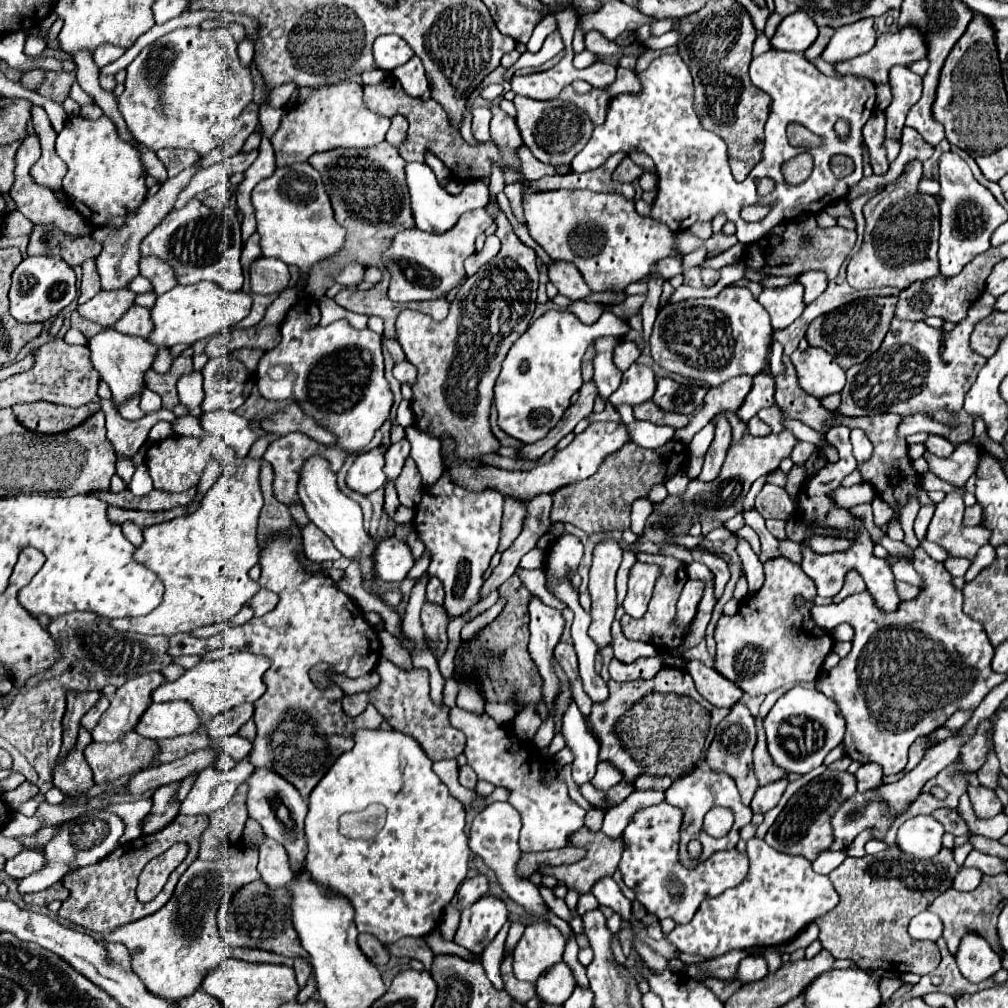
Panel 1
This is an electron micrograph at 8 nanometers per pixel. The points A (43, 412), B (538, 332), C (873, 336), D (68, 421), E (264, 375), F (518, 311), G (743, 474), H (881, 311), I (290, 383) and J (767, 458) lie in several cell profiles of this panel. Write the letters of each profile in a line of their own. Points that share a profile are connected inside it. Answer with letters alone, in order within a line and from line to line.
A D
B
C H
E I
F
G J

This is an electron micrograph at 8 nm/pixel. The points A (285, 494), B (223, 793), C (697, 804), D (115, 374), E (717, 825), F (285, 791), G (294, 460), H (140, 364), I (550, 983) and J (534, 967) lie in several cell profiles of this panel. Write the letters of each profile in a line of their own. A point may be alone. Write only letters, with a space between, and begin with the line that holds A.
A G
B
C
D H
E
F
I
J

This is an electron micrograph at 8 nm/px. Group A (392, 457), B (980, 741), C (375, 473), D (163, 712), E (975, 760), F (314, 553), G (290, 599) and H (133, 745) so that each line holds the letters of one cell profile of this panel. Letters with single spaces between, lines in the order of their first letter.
A
B E
C
D
F
G
H

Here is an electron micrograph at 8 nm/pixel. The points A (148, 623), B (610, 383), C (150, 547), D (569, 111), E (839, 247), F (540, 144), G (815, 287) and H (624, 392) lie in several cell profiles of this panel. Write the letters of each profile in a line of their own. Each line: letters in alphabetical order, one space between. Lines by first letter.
A C
B
D F
E
G
H

